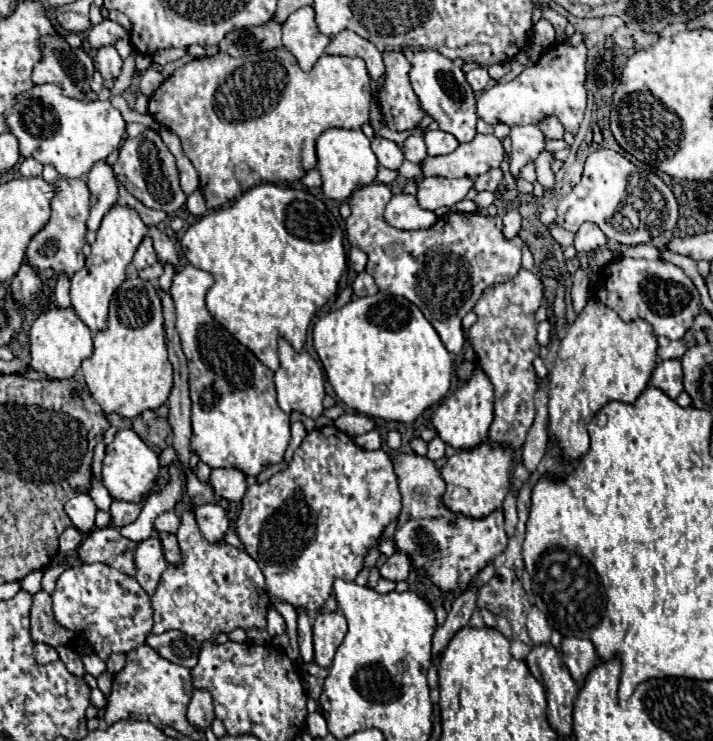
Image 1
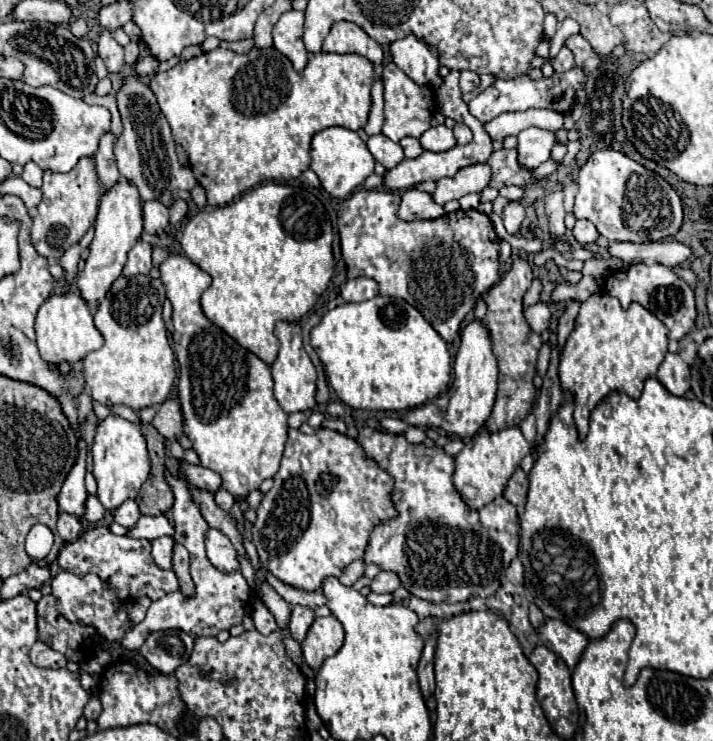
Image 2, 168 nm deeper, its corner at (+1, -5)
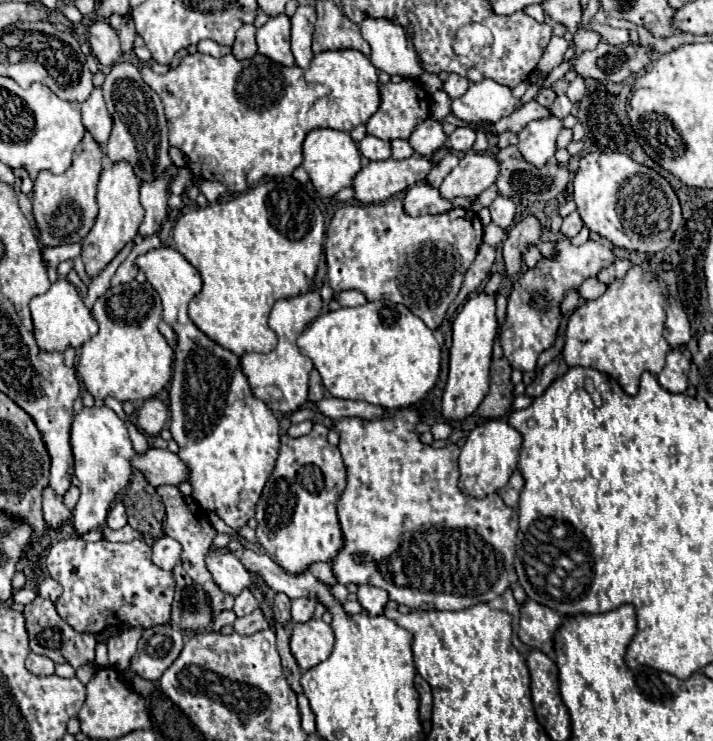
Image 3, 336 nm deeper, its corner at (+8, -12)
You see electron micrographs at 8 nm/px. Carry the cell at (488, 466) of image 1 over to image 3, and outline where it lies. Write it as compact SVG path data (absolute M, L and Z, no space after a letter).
M486 420L484 424L476 426L468 434L466 444L460 450L459 488L464 494L478 498L500 490L516 470L520 448L522 448L522 434L516 432L512 426L508 426L506 420Z

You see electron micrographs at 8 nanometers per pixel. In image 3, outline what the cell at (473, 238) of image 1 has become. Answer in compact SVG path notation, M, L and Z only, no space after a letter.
M402 198L380 204L348 202L340 206L326 232L328 280L336 292L360 290L368 300L392 300L408 306L430 330L436 330L448 304L460 292L466 270L482 244L482 222L474 210L452 208L444 214L408 216Z

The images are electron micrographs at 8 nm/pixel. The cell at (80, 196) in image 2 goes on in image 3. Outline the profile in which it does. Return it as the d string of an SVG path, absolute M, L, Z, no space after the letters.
M90 132L84 134L80 144L76 146L72 166L64 174L52 174L48 170L40 172L34 180L34 216L40 228L40 242L44 246L62 246L72 242L82 242L98 214L96 204L96 186L102 172L104 150L94 140Z

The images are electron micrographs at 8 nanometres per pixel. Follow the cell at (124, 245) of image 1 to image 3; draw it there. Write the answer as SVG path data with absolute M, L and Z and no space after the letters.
M114 162L108 168L102 170L100 182L98 182L98 218L90 230L90 234L82 240L82 260L86 264L86 272L90 276L96 276L102 272L102 268L136 236L138 226L144 218L144 208L138 198L140 180L134 174L134 168L130 162Z

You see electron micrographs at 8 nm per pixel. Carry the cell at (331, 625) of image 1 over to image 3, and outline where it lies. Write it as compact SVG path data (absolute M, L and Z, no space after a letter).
M310 618L308 622L294 624L290 636L290 650L302 670L326 660L334 648L334 632L324 620Z

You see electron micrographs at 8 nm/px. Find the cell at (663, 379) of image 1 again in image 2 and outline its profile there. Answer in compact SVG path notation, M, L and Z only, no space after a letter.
M667 353L665 361L657 371L657 381L671 393L671 395L685 395L689 391L689 365L677 353Z

